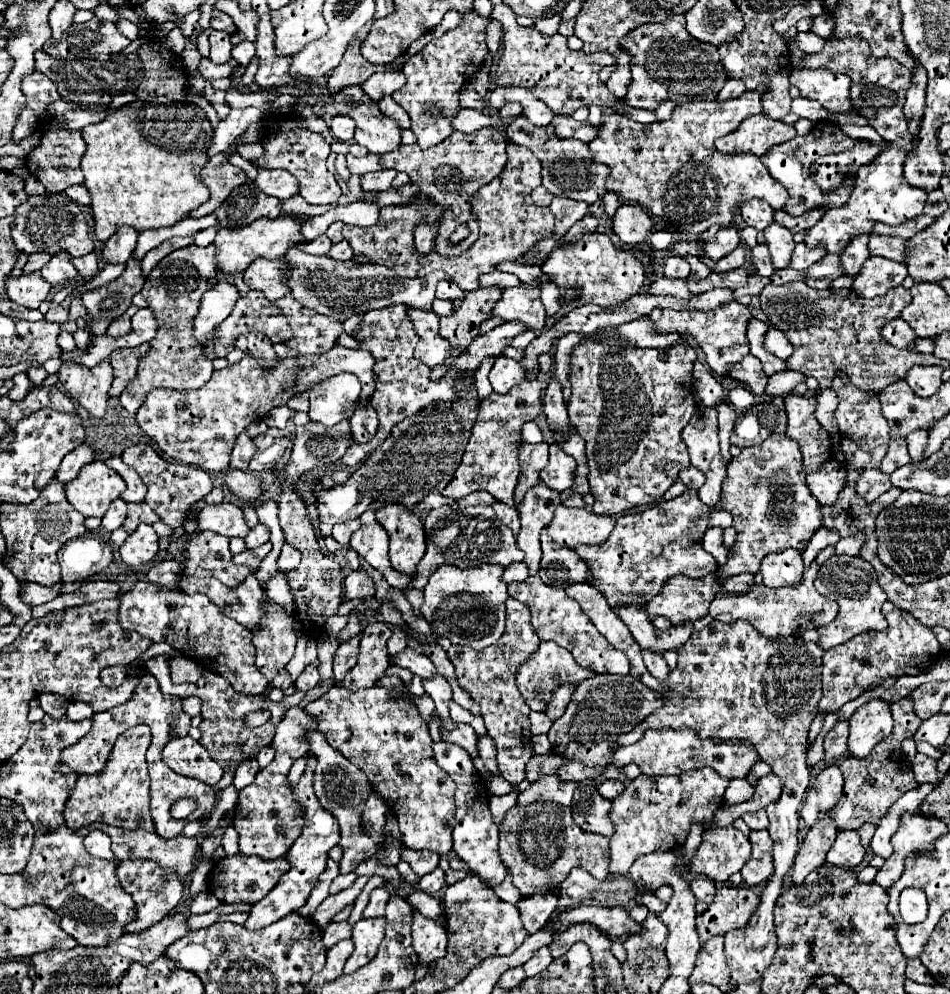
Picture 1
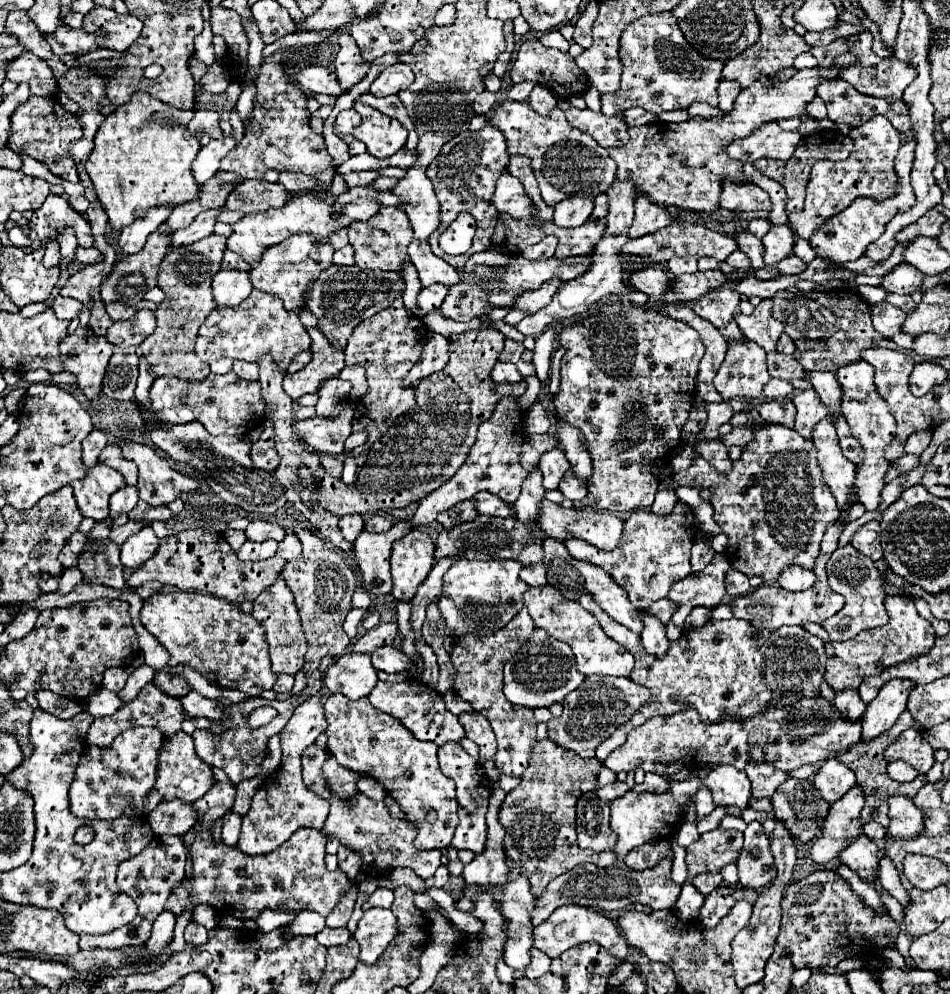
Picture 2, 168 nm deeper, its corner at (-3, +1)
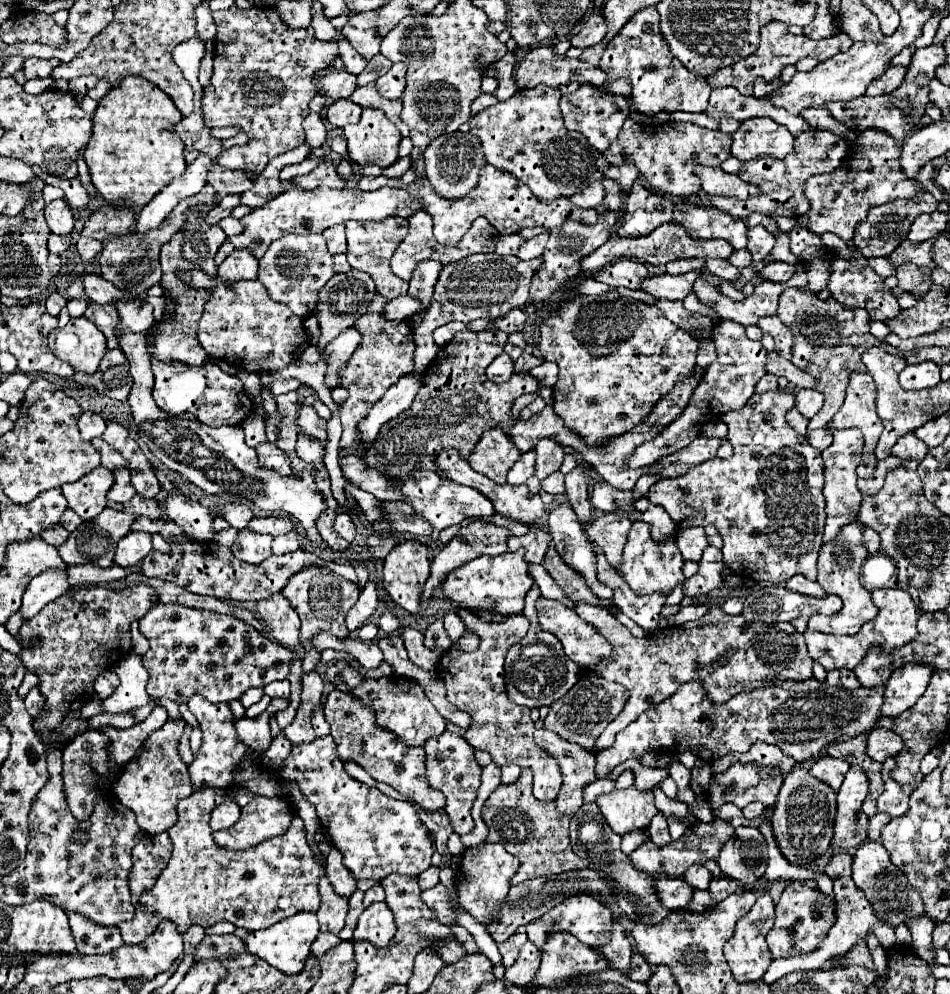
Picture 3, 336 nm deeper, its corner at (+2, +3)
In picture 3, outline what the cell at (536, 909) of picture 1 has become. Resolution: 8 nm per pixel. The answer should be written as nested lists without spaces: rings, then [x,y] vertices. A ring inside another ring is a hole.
[[[484,842],[476,848],[467,848],[462,852],[462,864],[456,872],[456,886],[458,886],[458,902],[464,910],[468,910],[480,924],[488,926],[496,920],[496,914],[502,910],[508,892],[512,888],[510,880],[518,870],[518,858],[506,852],[502,844]]]

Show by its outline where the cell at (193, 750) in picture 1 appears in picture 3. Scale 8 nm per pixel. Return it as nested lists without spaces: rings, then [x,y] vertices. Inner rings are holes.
[[[168,720],[162,728],[154,730],[136,756],[126,764],[122,776],[114,786],[114,794],[118,800],[134,810],[138,818],[138,826],[148,834],[166,832],[176,822],[176,806],[188,794],[194,794],[192,780],[188,778],[188,766],[182,762],[178,754],[178,742],[184,732],[184,720]]]

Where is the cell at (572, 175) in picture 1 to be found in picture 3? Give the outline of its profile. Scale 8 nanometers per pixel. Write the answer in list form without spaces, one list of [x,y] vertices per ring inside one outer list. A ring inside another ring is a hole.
[[[540,84],[530,90],[518,90],[512,98],[498,102],[468,120],[470,132],[482,142],[486,162],[520,178],[544,204],[554,202],[560,196],[572,196],[576,190],[602,180],[604,170],[610,166],[602,152],[590,146],[584,134],[566,130],[558,108],[560,96],[558,88]]]

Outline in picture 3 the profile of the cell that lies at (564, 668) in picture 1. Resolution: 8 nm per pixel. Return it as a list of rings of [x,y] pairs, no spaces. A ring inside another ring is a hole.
[[[534,604],[524,606],[524,614],[530,620],[528,634],[514,644],[506,654],[506,694],[514,704],[528,706],[528,708],[540,708],[550,706],[558,698],[562,698],[580,678],[580,666],[576,666],[562,650],[560,640],[554,634],[548,634],[546,630],[540,630],[538,616],[534,610]]]

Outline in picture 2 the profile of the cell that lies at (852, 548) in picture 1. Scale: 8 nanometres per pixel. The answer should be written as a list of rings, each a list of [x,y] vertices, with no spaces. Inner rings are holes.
[[[873,520],[865,526],[861,526],[853,540],[851,540],[851,546],[857,548],[861,554],[869,556],[871,560],[879,560],[883,558],[883,550],[881,550],[881,544],[879,544],[879,534],[881,534],[881,528],[879,528],[879,522]]]

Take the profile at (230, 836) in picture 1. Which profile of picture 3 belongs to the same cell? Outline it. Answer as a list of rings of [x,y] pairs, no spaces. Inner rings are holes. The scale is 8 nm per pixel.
[[[228,800],[220,806],[216,806],[212,810],[212,818],[210,818],[210,828],[216,832],[216,830],[228,830],[230,826],[234,826],[240,818],[240,806],[234,802],[234,800]]]

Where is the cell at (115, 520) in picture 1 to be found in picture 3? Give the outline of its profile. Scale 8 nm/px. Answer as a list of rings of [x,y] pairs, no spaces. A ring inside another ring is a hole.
[[[120,468],[114,474],[116,474],[116,482],[108,490],[108,500],[114,500],[114,502],[128,502],[128,500],[132,500],[132,496],[136,494],[136,490],[130,484],[128,468]]]

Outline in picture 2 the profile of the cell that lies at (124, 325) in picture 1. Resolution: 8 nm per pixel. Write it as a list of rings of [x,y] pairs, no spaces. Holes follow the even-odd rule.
[[[111,302],[111,304],[105,304],[105,308],[107,308],[107,314],[117,322],[117,320],[125,320],[125,318],[129,318],[129,316],[133,316],[135,314],[135,306],[125,306],[125,304],[121,304],[121,302]]]

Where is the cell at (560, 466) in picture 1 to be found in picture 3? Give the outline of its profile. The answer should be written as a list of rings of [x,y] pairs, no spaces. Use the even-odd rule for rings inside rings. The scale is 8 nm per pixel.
[[[544,438],[536,444],[536,478],[542,480],[542,478],[548,478],[552,472],[560,470],[564,462],[564,448],[550,440],[550,438]]]

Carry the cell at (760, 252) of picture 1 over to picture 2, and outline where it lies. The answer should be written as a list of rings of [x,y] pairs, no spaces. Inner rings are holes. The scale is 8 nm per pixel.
[[[743,230],[743,232],[739,232],[739,234],[735,236],[735,240],[737,240],[737,244],[739,244],[739,250],[745,252],[745,254],[751,258],[751,266],[753,266],[755,270],[759,270],[759,268],[765,266],[763,260],[761,260],[761,240],[759,240],[759,238],[755,238],[751,232]]]

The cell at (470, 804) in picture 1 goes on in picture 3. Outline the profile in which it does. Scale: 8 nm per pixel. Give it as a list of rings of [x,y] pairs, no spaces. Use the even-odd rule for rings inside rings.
[[[444,732],[440,738],[430,738],[424,744],[426,750],[426,778],[432,788],[440,790],[446,796],[446,814],[452,822],[452,828],[458,836],[470,834],[474,830],[474,820],[472,820],[472,804],[476,800],[476,792],[480,788],[480,772],[482,768],[478,766],[474,758],[474,748],[460,736]]]

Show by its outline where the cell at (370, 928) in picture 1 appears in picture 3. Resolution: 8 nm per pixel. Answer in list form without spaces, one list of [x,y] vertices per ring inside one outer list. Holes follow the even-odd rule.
[[[376,902],[368,906],[358,918],[354,930],[354,942],[366,940],[380,948],[380,946],[388,946],[394,932],[396,932],[396,924],[390,908],[386,906],[386,902]]]

